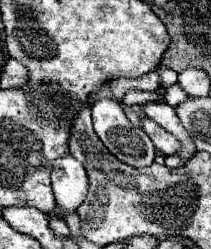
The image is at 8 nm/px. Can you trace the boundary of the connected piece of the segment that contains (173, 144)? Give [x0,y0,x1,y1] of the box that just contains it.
[141,118,181,156]

